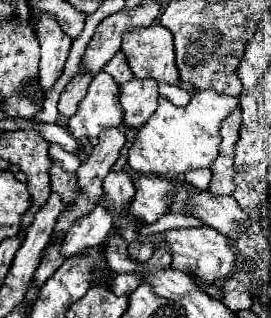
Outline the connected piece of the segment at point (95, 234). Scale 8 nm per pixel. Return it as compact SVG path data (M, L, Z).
M97 205L93 209L93 213L83 217L83 221L79 221L79 225L75 225L75 229L71 229L71 233L67 233L67 237L59 249L61 257L71 259L71 257L83 255L91 247L101 245L101 241L105 241L105 237L109 235L111 229L113 229L111 215L101 205Z

